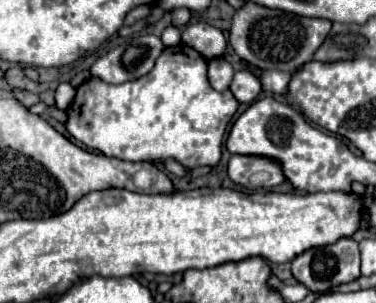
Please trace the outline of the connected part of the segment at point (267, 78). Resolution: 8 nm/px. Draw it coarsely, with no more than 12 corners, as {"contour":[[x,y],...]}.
{"contour":[[269,70],[263,74],[263,90],[285,94],[291,74]]}

